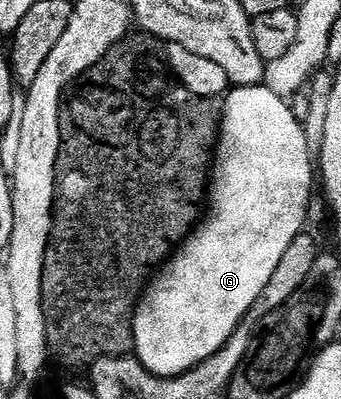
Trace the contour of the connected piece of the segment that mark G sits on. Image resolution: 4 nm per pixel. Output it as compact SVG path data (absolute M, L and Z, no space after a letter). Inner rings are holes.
M258 85L255 87L234 86L223 99L223 118L221 121L221 134L217 141L215 152L215 166L211 171L211 190L207 195L207 214L200 220L199 226L190 234L189 238L173 252L168 263L156 272L155 282L145 288L137 304L137 311L133 314L133 346L136 358L141 360L144 367L152 375L172 377L190 371L196 363L202 363L211 357L231 337L231 333L240 325L246 313L255 305L257 298L263 293L267 281L275 269L279 269L279 261L283 261L283 253L287 253L287 245L295 241L295 237L302 234L305 223L305 214L309 211L309 198L313 195L313 177L315 181L315 159L309 154L305 140L305 128L300 118L293 116L293 111L288 107L286 100L276 95L270 87Z

